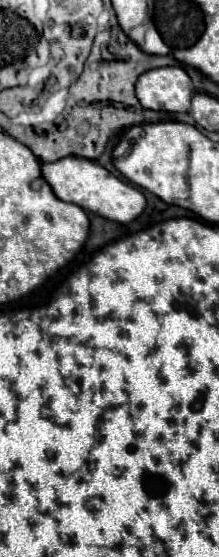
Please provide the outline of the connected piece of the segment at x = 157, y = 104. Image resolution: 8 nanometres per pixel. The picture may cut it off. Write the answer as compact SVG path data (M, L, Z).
M179 66L155 68L139 76L137 98L147 110L187 112L191 106L193 84L187 72Z

